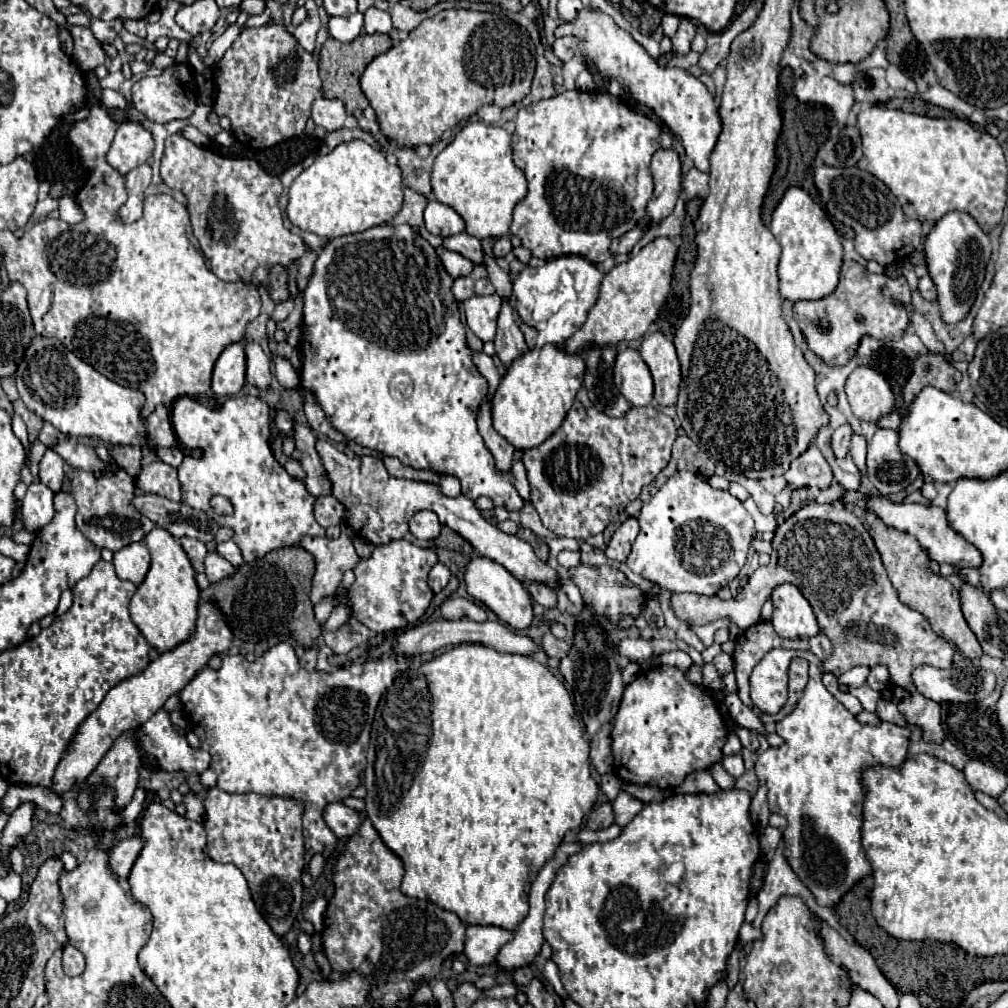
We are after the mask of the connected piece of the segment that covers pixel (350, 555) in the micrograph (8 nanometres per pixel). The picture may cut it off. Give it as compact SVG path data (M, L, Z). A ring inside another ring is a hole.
M342 523L342 535L338 539L326 539L326 537L302 537L302 547L314 557L316 561L316 581L312 583L310 601L312 605L320 603L324 597L330 597L336 593L344 571L352 569L360 557L354 551L352 545L352 527Z

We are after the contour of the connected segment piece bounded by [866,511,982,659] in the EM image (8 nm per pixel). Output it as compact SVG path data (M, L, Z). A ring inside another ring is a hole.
M867 511L866 517L869 533L876 543L876 549L884 561L884 567L888 571L888 577L894 585L894 589L900 595L900 601L916 611L920 611L932 625L932 629L944 637L946 641L954 643L954 647L966 657L966 659L976 659L982 655L982 647L976 639L976 635L972 633L972 629L968 627L962 609L960 609L960 593L958 589L944 577L938 577L932 573L930 569L930 557L924 553L924 549L920 547L920 543L902 531L896 531L888 525L884 525L879 517L870 511Z

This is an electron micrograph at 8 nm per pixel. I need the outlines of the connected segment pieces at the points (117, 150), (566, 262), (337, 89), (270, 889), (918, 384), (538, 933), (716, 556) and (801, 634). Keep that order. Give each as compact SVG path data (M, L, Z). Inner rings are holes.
M126 121L116 131L116 137L108 151L108 163L122 175L126 175L138 165L146 163L152 151L154 151L152 133L140 123Z
M578 255L556 257L552 261L546 261L542 267L526 267L514 281L514 293L510 297L510 305L514 309L516 323L522 329L528 347L540 349L548 343L564 343L568 337L572 337L584 325L588 311L594 307L598 299L602 277L604 273L600 273L594 263ZM564 271L572 275L572 287L574 287L574 295L568 297L564 295L564 285L562 285ZM536 309L544 309L542 311L544 315L538 317Z
M362 33L360 37L356 37L350 43L342 43L336 39L328 39L322 49L320 49L320 77L322 77L322 93L328 99L340 99L348 111L348 115L354 115L356 119L362 117L362 111L368 107L368 99L364 97L362 89L360 89L360 75L366 69L366 65L378 57L380 53L388 51L392 47L392 39L390 35L368 35Z
M212 787L204 799L208 835L208 855L212 861L236 865L252 891L254 903L266 923L278 937L284 937L302 907L302 867L304 867L304 837L302 837L302 805L284 797L260 797L256 793L232 795Z
M930 353L930 355L918 357L914 361L912 375L904 385L904 401L906 401L906 405L910 405L914 401L914 397L928 385L938 387L938 389L942 389L946 393L952 393L960 379L962 379L960 371L954 369L944 359L944 355Z
M564 841L564 843L556 849L556 855L540 869L540 873L538 873L538 877L536 877L536 881L532 883L532 889L530 889L530 899L528 899L530 911L528 911L528 915L524 917L524 921L518 925L514 939L512 939L510 943L506 943L506 945L500 949L500 953L498 953L498 965L500 965L500 967L504 967L504 969L518 969L518 967L524 967L524 965L528 965L528 963L540 953L540 947L542 947L542 943L544 943L544 937L542 937L544 895L546 895L546 891L550 889L550 885L554 883L556 873L558 873L558 871L562 869L562 865L568 861L568 857L570 857L572 853L580 851L580 849L582 849L580 843L576 843L576 841Z
M690 471L674 473L652 497L650 503L642 505L640 517L640 533L632 543L632 553L626 559L626 565L658 583L660 587L670 589L672 593L698 593L698 595L716 595L722 587L726 587L746 563L746 553L750 541L754 539L754 521L742 503L732 497L728 491L712 489L702 475Z
M792 583L778 585L772 591L770 601L774 605L772 625L780 637L804 639L804 637L818 635L820 629L818 629L816 615L812 613L808 601Z

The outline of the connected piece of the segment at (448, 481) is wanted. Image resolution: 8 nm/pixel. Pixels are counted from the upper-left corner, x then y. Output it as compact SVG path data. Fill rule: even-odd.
M442 475L438 487L448 497L456 497L460 493L460 481L456 477L452 477L452 475Z

